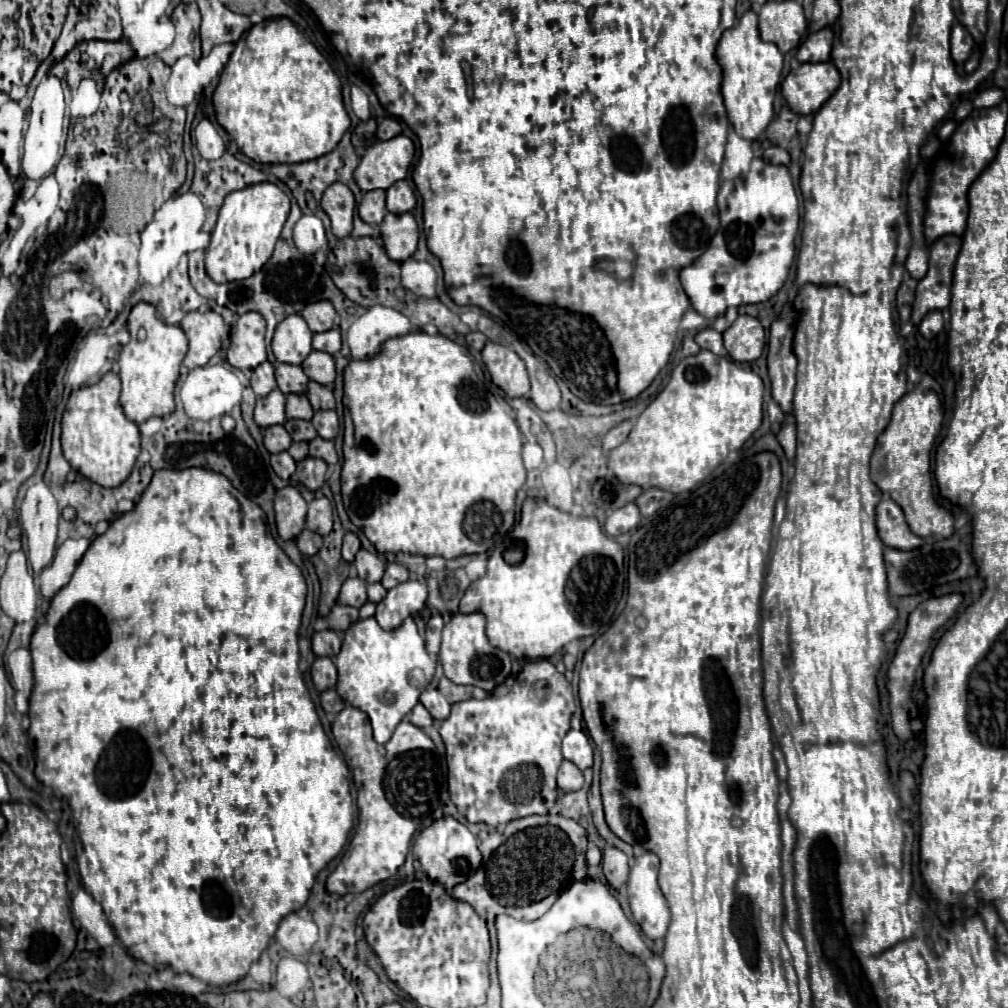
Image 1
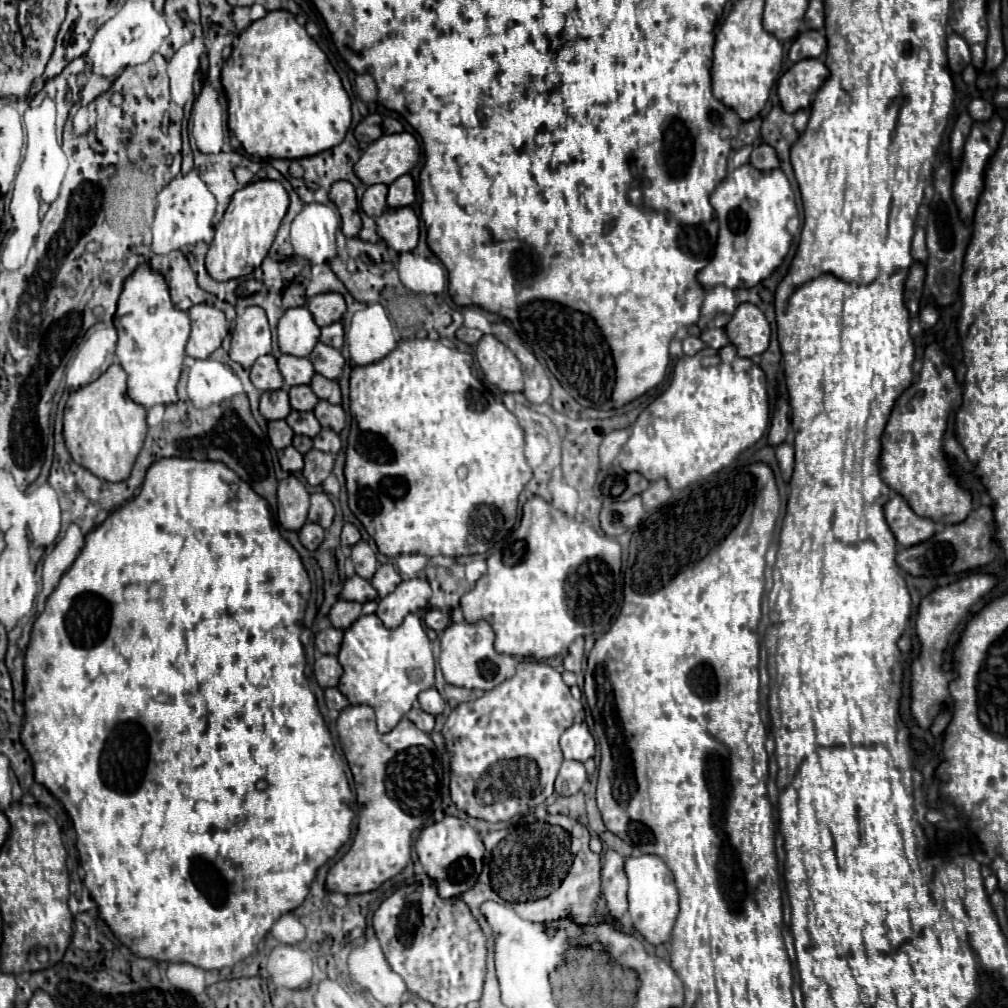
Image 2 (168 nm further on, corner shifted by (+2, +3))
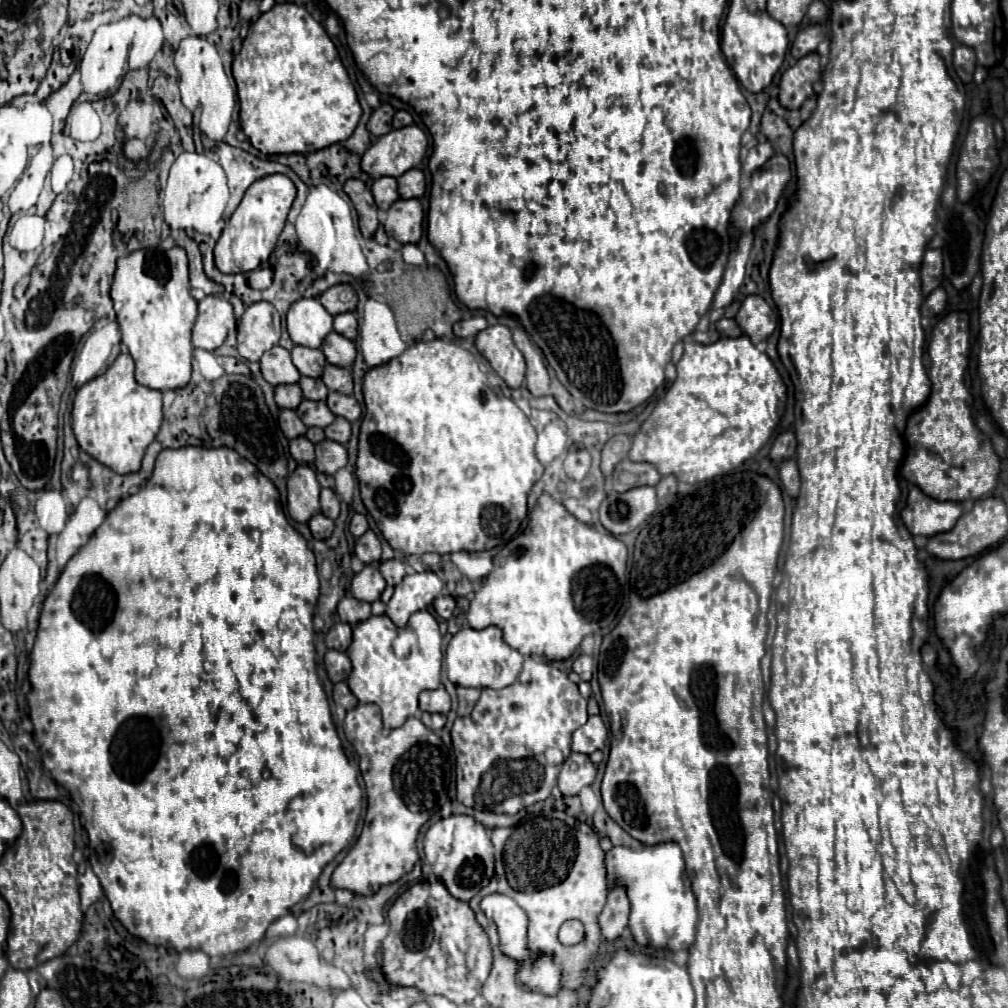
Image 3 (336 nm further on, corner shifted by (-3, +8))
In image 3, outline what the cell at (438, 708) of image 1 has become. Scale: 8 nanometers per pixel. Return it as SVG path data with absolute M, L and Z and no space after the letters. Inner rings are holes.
M439 686L435 690L423 690L419 694L419 710L447 714L449 708L451 708L451 698L443 686Z

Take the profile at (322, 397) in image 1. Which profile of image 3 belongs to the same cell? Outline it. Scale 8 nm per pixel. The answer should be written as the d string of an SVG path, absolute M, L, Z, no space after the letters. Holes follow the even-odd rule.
M327 364L321 380L327 384L329 390L335 390L341 394L351 394L351 390L353 390L353 380L351 380L349 368L339 368L339 366Z

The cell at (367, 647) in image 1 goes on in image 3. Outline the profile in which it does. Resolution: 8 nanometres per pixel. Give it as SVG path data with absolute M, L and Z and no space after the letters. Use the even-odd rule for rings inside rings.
M427 610L415 612L403 628L397 628L385 614L371 616L359 622L353 628L353 642L347 650L347 656L351 658L353 664L353 672L347 678L351 692L357 696L359 702L373 702L381 708L385 728L399 728L409 716L415 716L419 710L419 702L417 702L419 692L427 688L439 688L441 684L441 660L443 660L441 632L437 620Z

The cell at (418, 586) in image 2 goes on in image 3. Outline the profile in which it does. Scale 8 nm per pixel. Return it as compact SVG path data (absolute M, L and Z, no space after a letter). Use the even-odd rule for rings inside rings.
M411 572L397 586L387 604L385 614L395 626L403 628L409 616L417 610L425 610L443 590L443 582L431 572Z

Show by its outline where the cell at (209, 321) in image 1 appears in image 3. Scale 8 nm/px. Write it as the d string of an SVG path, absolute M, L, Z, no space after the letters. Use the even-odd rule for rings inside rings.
M205 296L199 302L199 316L193 326L193 346L213 352L236 326L233 306L225 298Z

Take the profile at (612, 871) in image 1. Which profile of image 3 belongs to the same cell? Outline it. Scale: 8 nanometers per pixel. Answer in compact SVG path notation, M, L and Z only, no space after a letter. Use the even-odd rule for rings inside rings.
M613 886L607 894L607 904L603 908L603 914L599 916L601 934L605 936L605 940L615 940L623 934L625 926L629 924L629 912L631 904L625 886Z

